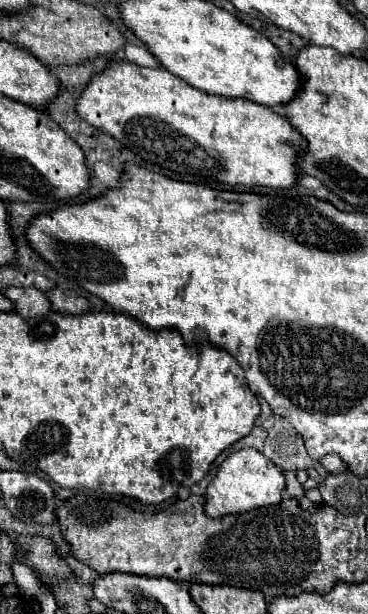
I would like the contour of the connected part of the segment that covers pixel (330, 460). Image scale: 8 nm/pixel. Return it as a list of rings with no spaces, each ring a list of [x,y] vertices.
[[[328,455],[328,457],[324,457],[320,463],[322,463],[330,473],[334,473],[334,475],[338,475],[338,473],[348,473],[346,463],[344,463],[338,455]]]

